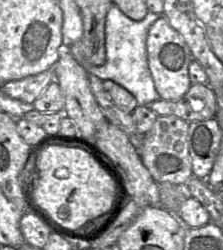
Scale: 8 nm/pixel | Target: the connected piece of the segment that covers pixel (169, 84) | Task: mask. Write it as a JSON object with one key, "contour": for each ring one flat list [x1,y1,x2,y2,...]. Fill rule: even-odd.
{"contour":[[161,16,149,28,146,46,148,66,160,98,166,101,181,99,191,86,189,65,194,59,183,37,169,24,165,16]]}

